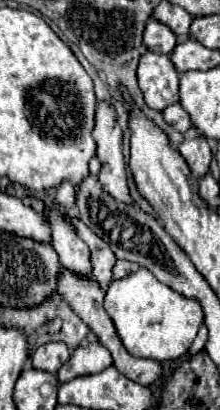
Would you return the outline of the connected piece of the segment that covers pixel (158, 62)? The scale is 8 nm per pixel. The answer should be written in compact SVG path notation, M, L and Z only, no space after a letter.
M145 52L137 66L143 100L153 110L165 110L179 100L179 74L165 54Z

